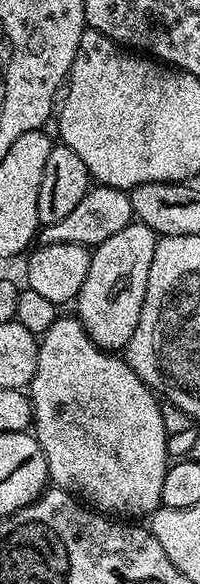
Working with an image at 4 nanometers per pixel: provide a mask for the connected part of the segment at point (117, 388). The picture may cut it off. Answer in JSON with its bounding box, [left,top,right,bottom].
[30,316,170,519]

